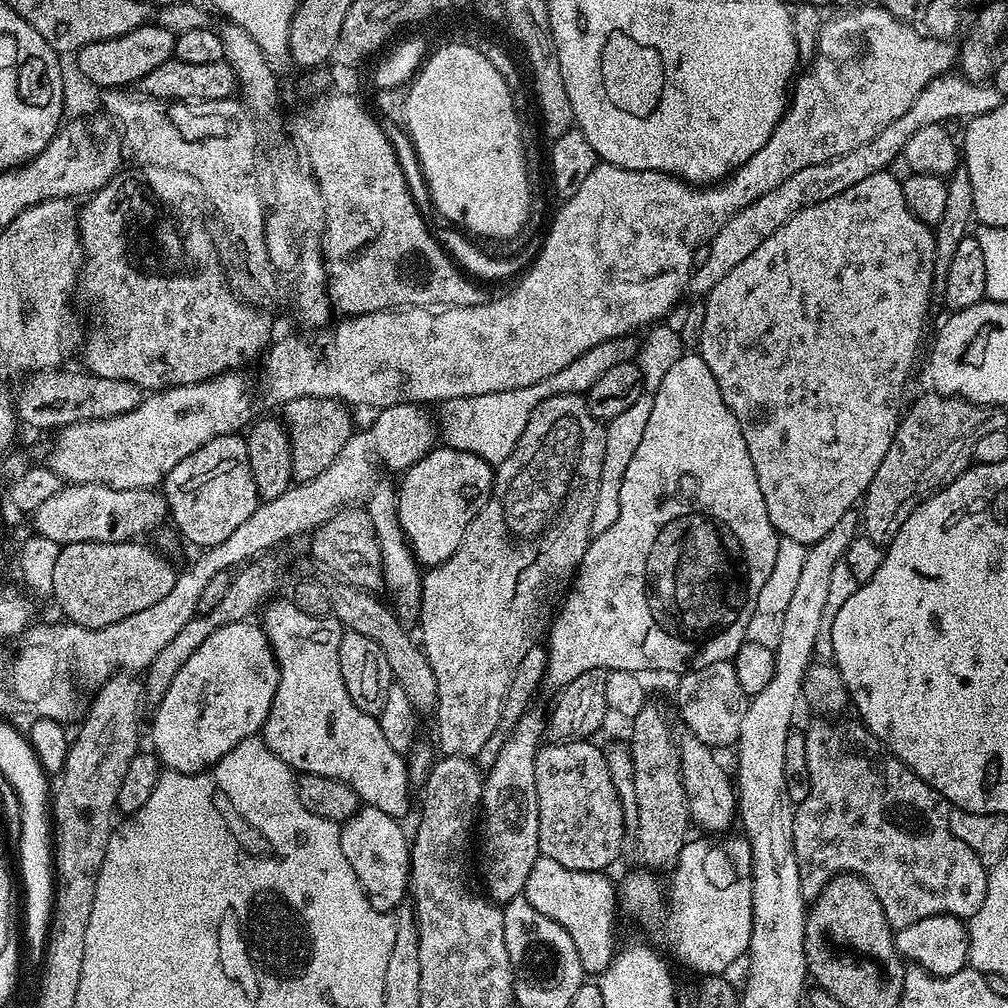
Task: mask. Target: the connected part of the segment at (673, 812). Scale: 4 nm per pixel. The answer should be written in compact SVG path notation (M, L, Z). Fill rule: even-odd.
M649 702L642 706L642 710L638 710L638 714L631 717L632 733L628 736L628 748L632 751L632 792L636 795L636 844L640 847L640 860L645 869L657 870L656 868L671 869L675 865L676 860L680 856L681 850L684 848L686 841L689 839L690 833L690 817L688 814L688 799L686 798L686 790L682 786L682 774L680 773L680 749L678 747L677 737L672 737L672 728L668 725L668 720L664 717L664 712L655 702Z

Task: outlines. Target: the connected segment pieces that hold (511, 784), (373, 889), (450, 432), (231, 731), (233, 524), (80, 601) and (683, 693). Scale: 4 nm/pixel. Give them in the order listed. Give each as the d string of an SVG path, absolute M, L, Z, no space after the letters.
M527 711L514 726L513 732L508 735L508 740L484 777L484 796L480 800L482 819L478 824L478 840L480 836L480 860L484 863L484 880L488 883L486 892L496 902L507 902L523 893L526 878L530 878L530 870L534 870L534 862L541 856L538 842L538 790L534 786L534 762L536 749L542 744L540 735L545 735L545 732L545 713Z
M360 807L348 820L343 821L340 830L342 842L342 854L346 854L346 862L354 870L362 890L368 896L368 900L380 912L391 913L405 903L406 895L410 890L410 840L400 829L401 821L390 814L382 814L382 810Z
M580 356L574 362L570 362L570 366L558 370L558 374L534 386L443 401L439 409L440 416L438 412L438 428L442 433L443 443L449 448L473 452L487 464L499 466L512 453L514 446L522 438L522 430L526 430L526 422L530 422L530 414L534 414L534 410L543 400L571 392L587 393L590 387L588 362L588 356Z
M256 622L222 626L190 654L186 666L178 670L170 690L155 705L156 713L152 716L151 751L156 753L161 765L170 772L205 772L214 767L238 742L257 735L263 729L278 690L280 671L278 666L272 668L276 655L268 641L263 627Z
M240 434L214 438L206 442L206 446L194 450L194 454L182 458L182 462L178 462L178 466L174 466L174 470L170 470L170 474L164 477L162 491L164 500L168 503L171 523L176 523L175 531L180 536L184 535L190 543L197 544L197 549L200 550L218 546L218 542L226 542L230 533L238 530L238 526L242 526L242 522L246 522L246 518L254 514L256 505L261 503L258 490L254 486L254 474L250 474L246 439Z
M74 542L73 544L63 545L58 554L58 562L54 565L54 590L51 599L56 600L58 607L64 611L63 619L65 621L77 624L83 628L101 628L102 626L110 626L110 622L122 622L122 618L126 618L130 614L138 614L138 610L146 610L150 606L154 606L154 602L162 602L162 598L166 598L166 594L170 594L170 590L174 590L174 582L178 575L177 569L172 569L172 564L167 560L163 551L147 548L144 542L129 542L127 544L103 544L102 542Z
M731 660L726 662L714 662L710 666L702 666L693 672L685 672L679 677L680 685L676 688L676 704L680 707L680 716L684 719L684 724L689 733L697 736L698 739L711 746L713 749L720 750L723 744L728 746L735 745L740 739L742 730L742 718L746 718L749 696L738 686L738 674L734 674L734 666Z

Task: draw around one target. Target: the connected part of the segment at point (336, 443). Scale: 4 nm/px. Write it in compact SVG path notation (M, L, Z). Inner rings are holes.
M303 396L302 398L292 399L288 404L283 405L282 415L283 423L288 429L288 437L291 444L291 470L292 477L297 482L309 481L322 474L330 463L334 462L338 453L345 446L346 442L352 436L354 425L349 414L351 412L341 401L314 398L313 396Z

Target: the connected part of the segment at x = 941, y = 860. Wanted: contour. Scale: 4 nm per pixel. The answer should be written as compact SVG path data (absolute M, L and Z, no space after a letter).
M820 718L817 724L812 724L806 728L804 741L806 742L806 766L808 767L808 793L801 804L795 805L794 811L794 854L798 858L798 882L804 895L805 901L815 900L827 884L841 874L851 874L860 877L870 886L882 904L882 910L886 918L891 922L893 929L899 930L918 922L922 918L931 916L959 916L969 918L982 906L983 899L986 898L988 872L979 858L970 849L959 841L951 833L948 825L948 813L950 805L943 796L937 794L922 778L918 778L907 768L897 756L892 755L863 723L856 724L831 724L831 719Z

